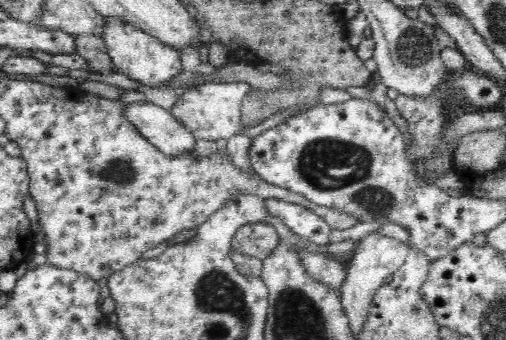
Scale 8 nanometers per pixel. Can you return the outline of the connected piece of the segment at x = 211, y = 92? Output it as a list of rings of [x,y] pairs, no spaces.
[[[244,81],[237,83],[203,83],[189,87],[174,103],[170,112],[179,119],[197,139],[228,140],[232,135],[241,134],[245,127],[241,123],[243,98],[252,87]]]

